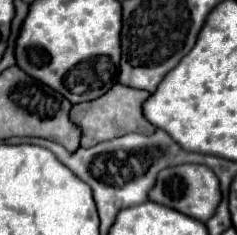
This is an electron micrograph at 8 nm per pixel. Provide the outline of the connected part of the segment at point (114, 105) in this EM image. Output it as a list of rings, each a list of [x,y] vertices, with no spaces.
[[[116,83],[104,97],[98,97],[96,101],[90,101],[84,105],[74,105],[70,111],[70,121],[76,123],[76,127],[80,127],[82,131],[80,147],[96,145],[112,137],[122,137],[124,133],[142,133],[142,135],[154,133],[156,127],[150,125],[142,115],[142,103],[148,97],[150,97],[148,91],[140,91],[140,89],[132,89]]]

